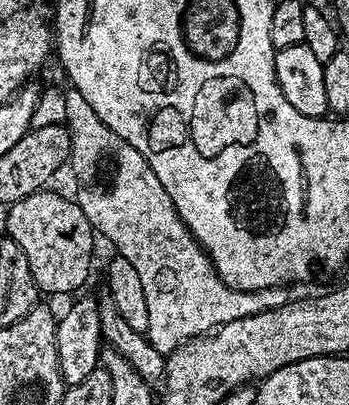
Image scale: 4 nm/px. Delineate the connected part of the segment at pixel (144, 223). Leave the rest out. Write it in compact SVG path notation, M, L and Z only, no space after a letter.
M68 87L65 91L66 125L71 131L71 159L69 168L72 168L83 180L91 180L99 172L99 163L102 160L111 159L115 163L115 173L111 176L111 185L108 188L83 188L77 195L77 203L81 210L85 210L85 218L89 218L92 228L100 237L103 236L115 247L114 251L124 256L137 270L141 278L141 287L145 290L145 303L149 305L149 326L146 330L147 341L165 358L172 352L176 352L186 340L196 340L199 336L205 336L220 328L222 324L237 322L237 318L252 316L258 312L264 312L270 308L280 308L288 303L288 289L266 288L260 292L242 292L236 288L230 288L227 283L217 274L217 270L211 265L210 258L203 251L202 246L193 238L193 234L185 226L185 222L177 214L169 194L165 194L165 186L153 174L153 166L140 152L133 150L101 118L89 102L79 91Z

